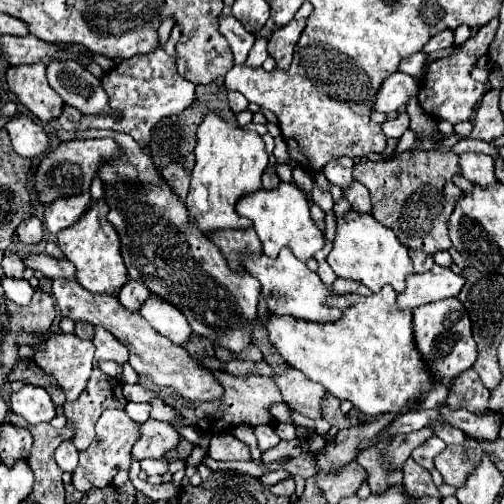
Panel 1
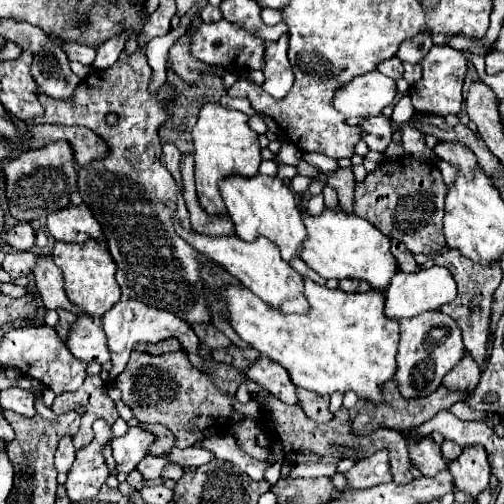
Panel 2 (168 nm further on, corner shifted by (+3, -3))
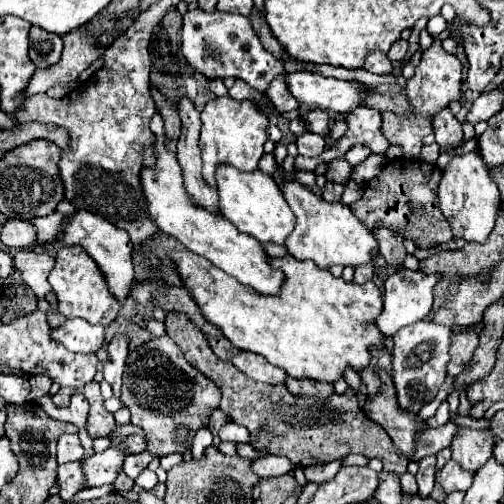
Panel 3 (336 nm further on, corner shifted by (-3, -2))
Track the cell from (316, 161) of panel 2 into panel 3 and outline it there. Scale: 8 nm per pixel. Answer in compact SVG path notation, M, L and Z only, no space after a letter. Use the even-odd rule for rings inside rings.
M305 132L297 138L297 148L301 156L319 156L325 150L325 138L315 132Z

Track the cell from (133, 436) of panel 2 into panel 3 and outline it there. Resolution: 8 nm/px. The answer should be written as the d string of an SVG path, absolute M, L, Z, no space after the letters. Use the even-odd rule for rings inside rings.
M111 446L101 454L83 458L83 464L81 464L81 470L85 476L83 488L113 484L117 478L117 470L123 466L123 458L125 458L125 452L119 446Z

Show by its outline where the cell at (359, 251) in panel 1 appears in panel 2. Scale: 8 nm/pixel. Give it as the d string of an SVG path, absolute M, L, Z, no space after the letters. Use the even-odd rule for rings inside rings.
M337 207L325 209L319 217L311 217L303 211L303 223L307 227L307 241L299 257L323 279L357 279L367 281L371 289L383 291L389 287L393 275L399 273L397 259L393 259L391 253L391 239L363 217L345 213Z

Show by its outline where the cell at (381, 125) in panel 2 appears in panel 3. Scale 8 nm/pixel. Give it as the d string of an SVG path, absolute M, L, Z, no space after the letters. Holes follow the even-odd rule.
M359 106L357 110L351 110L345 114L345 122L347 122L347 132L335 142L335 146L327 148L327 152L316 157L297 156L294 165L301 170L311 172L323 160L344 156L353 144L365 144L375 154L383 154L389 148L387 140L383 138L381 130L379 130L379 126L381 126L379 110Z

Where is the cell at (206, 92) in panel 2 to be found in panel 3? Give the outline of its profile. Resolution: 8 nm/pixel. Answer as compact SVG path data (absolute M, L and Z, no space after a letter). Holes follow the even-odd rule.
M169 8L167 14L163 16L161 24L153 30L151 36L151 44L149 44L149 54L151 54L151 82L163 92L163 96L167 96L173 104L177 104L177 100L181 96L189 96L195 102L197 110L203 110L205 104L209 100L213 100L215 96L207 90L209 80L201 78L201 74L193 72L187 66L187 60L181 54L181 14L177 12L177 8Z

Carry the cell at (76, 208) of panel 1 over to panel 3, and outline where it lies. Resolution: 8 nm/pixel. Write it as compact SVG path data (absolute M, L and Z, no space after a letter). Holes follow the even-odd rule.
M79 210L65 234L63 234L63 240L61 240L65 246L73 246L73 244L79 244L83 246L83 250L97 262L99 270L103 272L103 278L113 294L115 300L119 302L125 302L125 298L129 296L129 290L131 290L131 284L133 284L133 264L131 264L131 240L129 240L129 234L123 230L123 228L117 228L113 226L111 222L107 222L105 218L101 216L95 216L91 212L85 212L85 210Z

